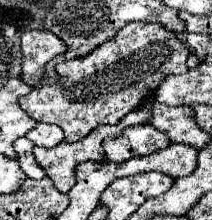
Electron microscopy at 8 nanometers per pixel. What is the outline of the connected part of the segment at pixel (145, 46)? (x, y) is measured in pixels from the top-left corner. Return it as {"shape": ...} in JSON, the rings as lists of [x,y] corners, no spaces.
{"shape":[[[127,23],[111,41],[97,47],[93,53],[69,59],[57,65],[57,81],[31,89],[19,99],[21,109],[41,123],[59,125],[65,141],[79,141],[97,125],[115,125],[133,107],[141,107],[145,99],[155,97],[159,83],[167,75],[189,71],[189,49],[159,23]]]}

